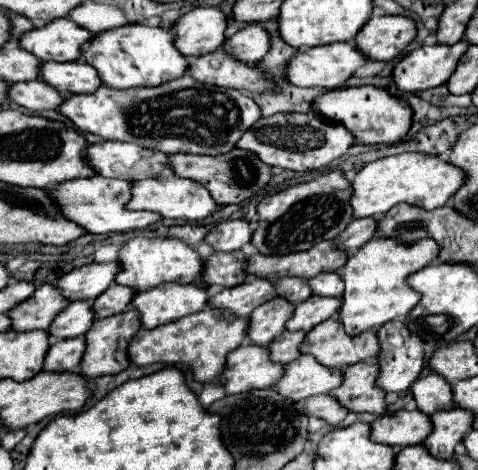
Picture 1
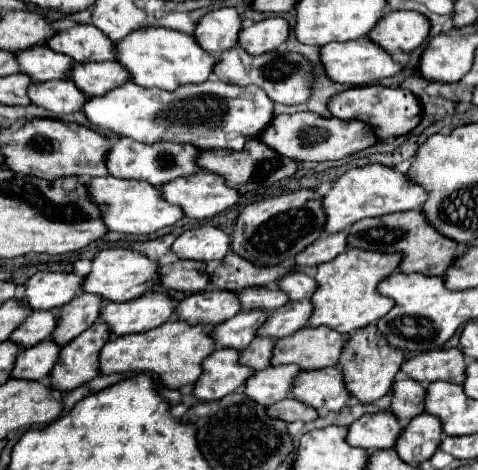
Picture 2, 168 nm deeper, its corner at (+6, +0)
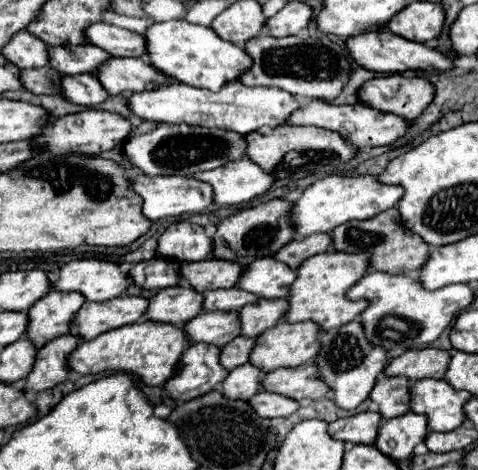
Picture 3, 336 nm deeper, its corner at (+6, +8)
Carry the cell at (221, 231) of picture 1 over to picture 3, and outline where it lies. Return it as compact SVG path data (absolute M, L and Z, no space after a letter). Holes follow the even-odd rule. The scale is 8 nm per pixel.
M191 222L171 224L157 242L157 254L161 258L173 258L177 262L199 262L211 254L213 240L205 236L205 230Z

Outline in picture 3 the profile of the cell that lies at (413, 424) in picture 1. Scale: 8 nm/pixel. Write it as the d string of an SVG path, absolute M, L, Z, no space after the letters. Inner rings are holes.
M357 412L329 424L329 436L351 444L373 444L381 416L377 412Z

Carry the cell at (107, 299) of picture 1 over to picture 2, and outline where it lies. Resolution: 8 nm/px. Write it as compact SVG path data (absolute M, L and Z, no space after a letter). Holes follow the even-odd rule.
M87 292L75 296L75 300L59 310L59 324L53 340L61 346L71 342L75 336L79 336L83 330L97 322L97 318L101 316L101 306L101 296L89 296Z

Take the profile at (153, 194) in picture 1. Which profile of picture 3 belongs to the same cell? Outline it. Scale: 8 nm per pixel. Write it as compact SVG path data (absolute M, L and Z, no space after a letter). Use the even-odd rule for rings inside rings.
M241 158L237 162L223 164L217 170L197 172L195 178L213 186L215 204L221 204L221 206L251 202L253 198L265 194L271 188L271 184L275 182L275 176L261 170L249 158Z

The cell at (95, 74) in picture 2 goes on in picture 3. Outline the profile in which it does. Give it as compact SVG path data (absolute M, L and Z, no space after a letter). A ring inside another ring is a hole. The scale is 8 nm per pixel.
M113 58L99 70L103 88L117 96L121 92L141 92L141 88L155 88L157 84L171 84L169 76L161 76L157 68L143 58Z

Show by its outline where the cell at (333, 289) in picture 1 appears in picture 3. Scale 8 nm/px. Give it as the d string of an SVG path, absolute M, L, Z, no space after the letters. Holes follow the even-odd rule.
M261 258L243 268L237 288L259 298L285 298L293 280L295 270L291 270L287 264L281 264L275 258Z

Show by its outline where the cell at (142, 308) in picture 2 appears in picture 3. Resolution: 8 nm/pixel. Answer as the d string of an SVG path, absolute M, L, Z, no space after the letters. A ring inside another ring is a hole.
M121 294L101 304L87 302L73 316L71 330L81 340L93 340L105 330L113 330L113 328L141 320L143 312L147 310L147 304L149 302L145 298L127 296L127 294Z

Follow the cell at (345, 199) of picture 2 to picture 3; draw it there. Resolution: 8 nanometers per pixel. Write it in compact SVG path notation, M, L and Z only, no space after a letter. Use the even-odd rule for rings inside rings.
M325 176L311 186L307 186L301 194L301 198L293 204L289 212L289 222L297 236L309 236L317 232L331 234L337 226L349 222L349 220L367 220L377 216L379 212L385 212L403 196L401 186L385 186L377 184L371 176Z

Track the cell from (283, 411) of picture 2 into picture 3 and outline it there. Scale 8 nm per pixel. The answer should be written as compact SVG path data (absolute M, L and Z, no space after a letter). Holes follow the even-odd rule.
M257 392L257 396L251 396L247 402L253 404L253 410L261 418L291 416L299 408L299 404L295 400L285 398L281 394L273 394L273 392Z

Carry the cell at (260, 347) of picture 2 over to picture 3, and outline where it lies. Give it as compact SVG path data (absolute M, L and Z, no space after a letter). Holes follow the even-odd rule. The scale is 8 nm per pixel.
M237 336L225 348L221 348L221 364L225 364L225 368L229 368L229 372L241 364L247 364L253 346L255 346L253 338Z

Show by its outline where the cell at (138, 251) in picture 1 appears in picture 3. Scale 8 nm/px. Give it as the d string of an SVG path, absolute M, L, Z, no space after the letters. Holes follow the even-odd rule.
M83 258L61 266L59 274L51 280L51 286L61 292L79 292L91 302L105 302L121 296L129 282L129 276L121 272L117 264Z

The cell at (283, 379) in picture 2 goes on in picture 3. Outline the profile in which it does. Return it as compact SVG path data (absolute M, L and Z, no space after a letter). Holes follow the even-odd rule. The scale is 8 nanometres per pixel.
M245 364L245 366L231 370L229 376L221 382L219 390L225 398L249 400L249 396L261 390L261 378L263 378L263 372L259 368Z

